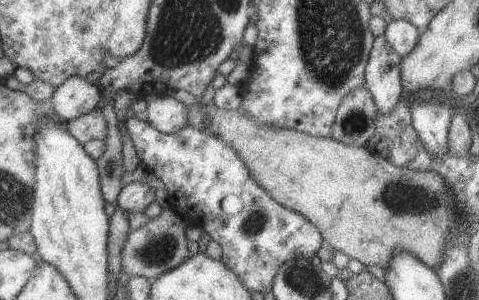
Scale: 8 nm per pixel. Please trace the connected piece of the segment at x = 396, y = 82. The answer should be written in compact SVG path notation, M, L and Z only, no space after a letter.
M385 35L375 37L366 66L365 84L381 114L389 114L405 98L400 71L401 59L391 48Z

